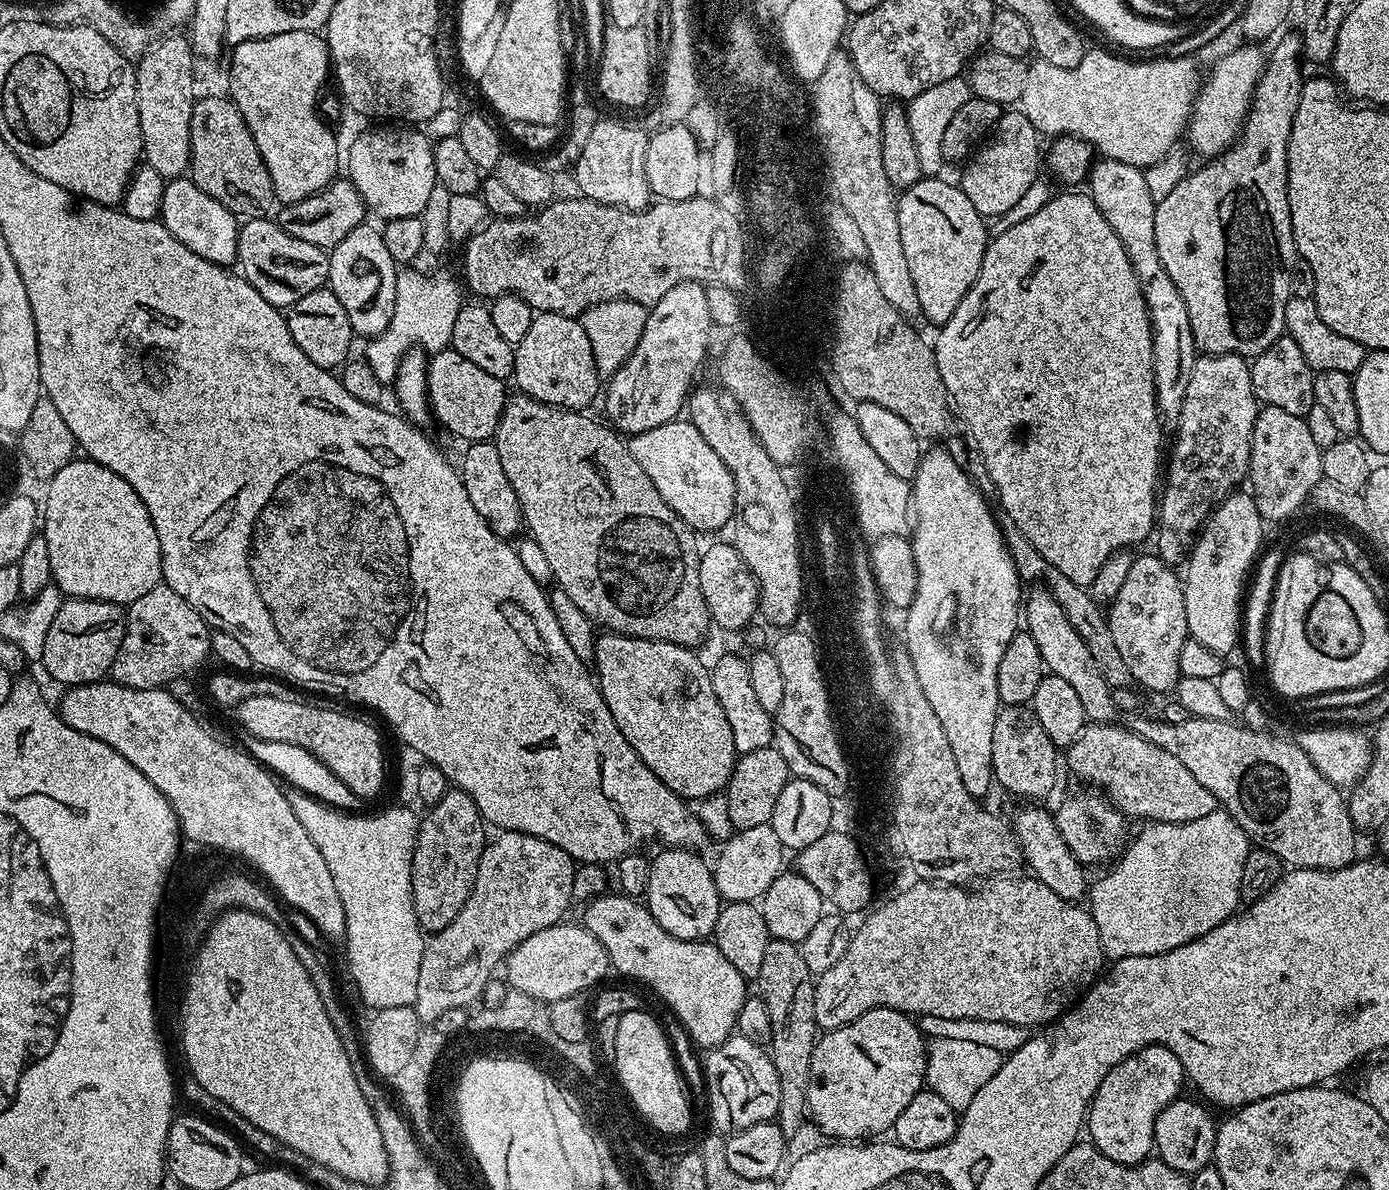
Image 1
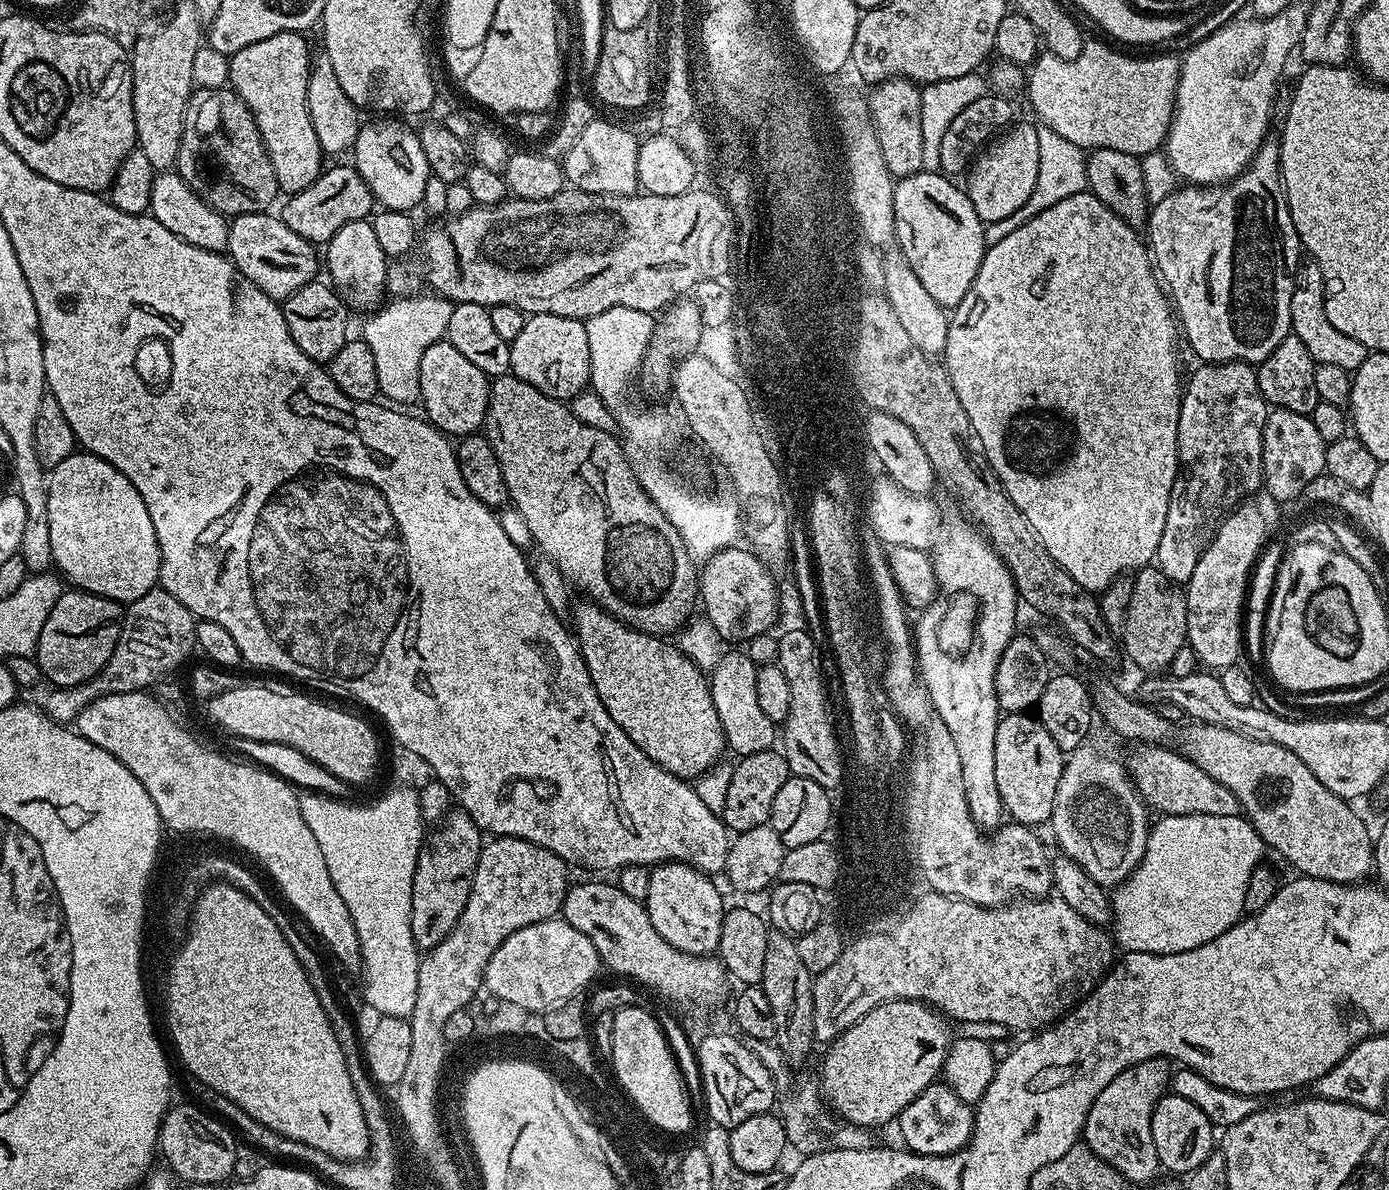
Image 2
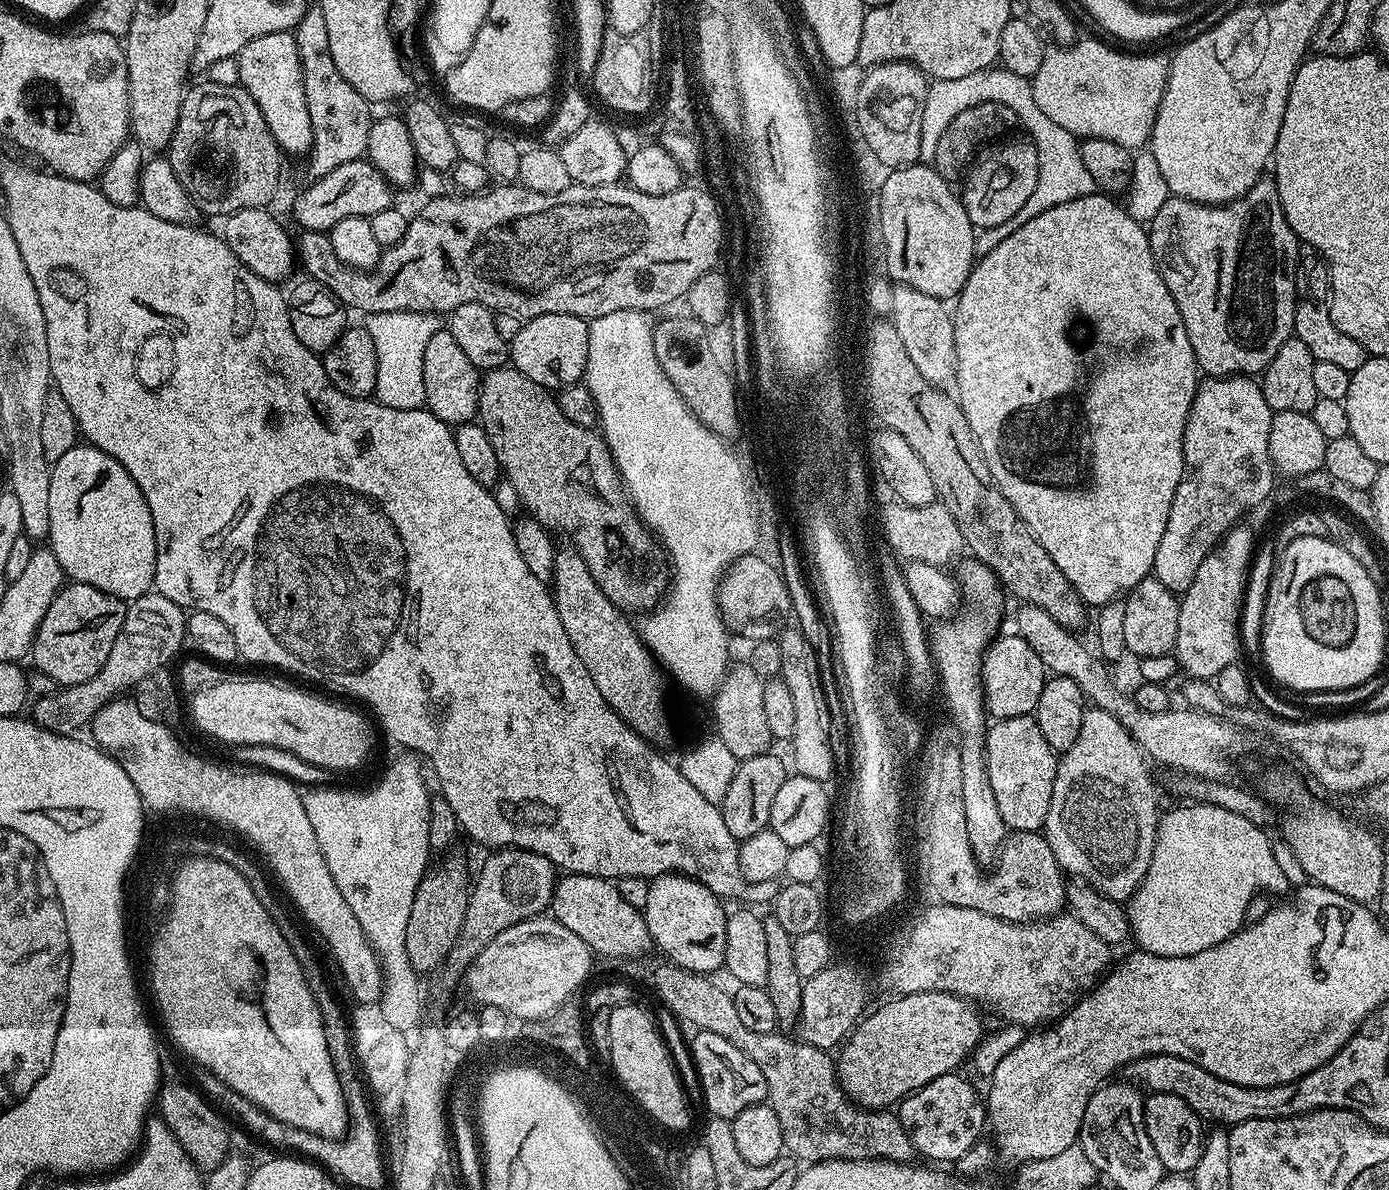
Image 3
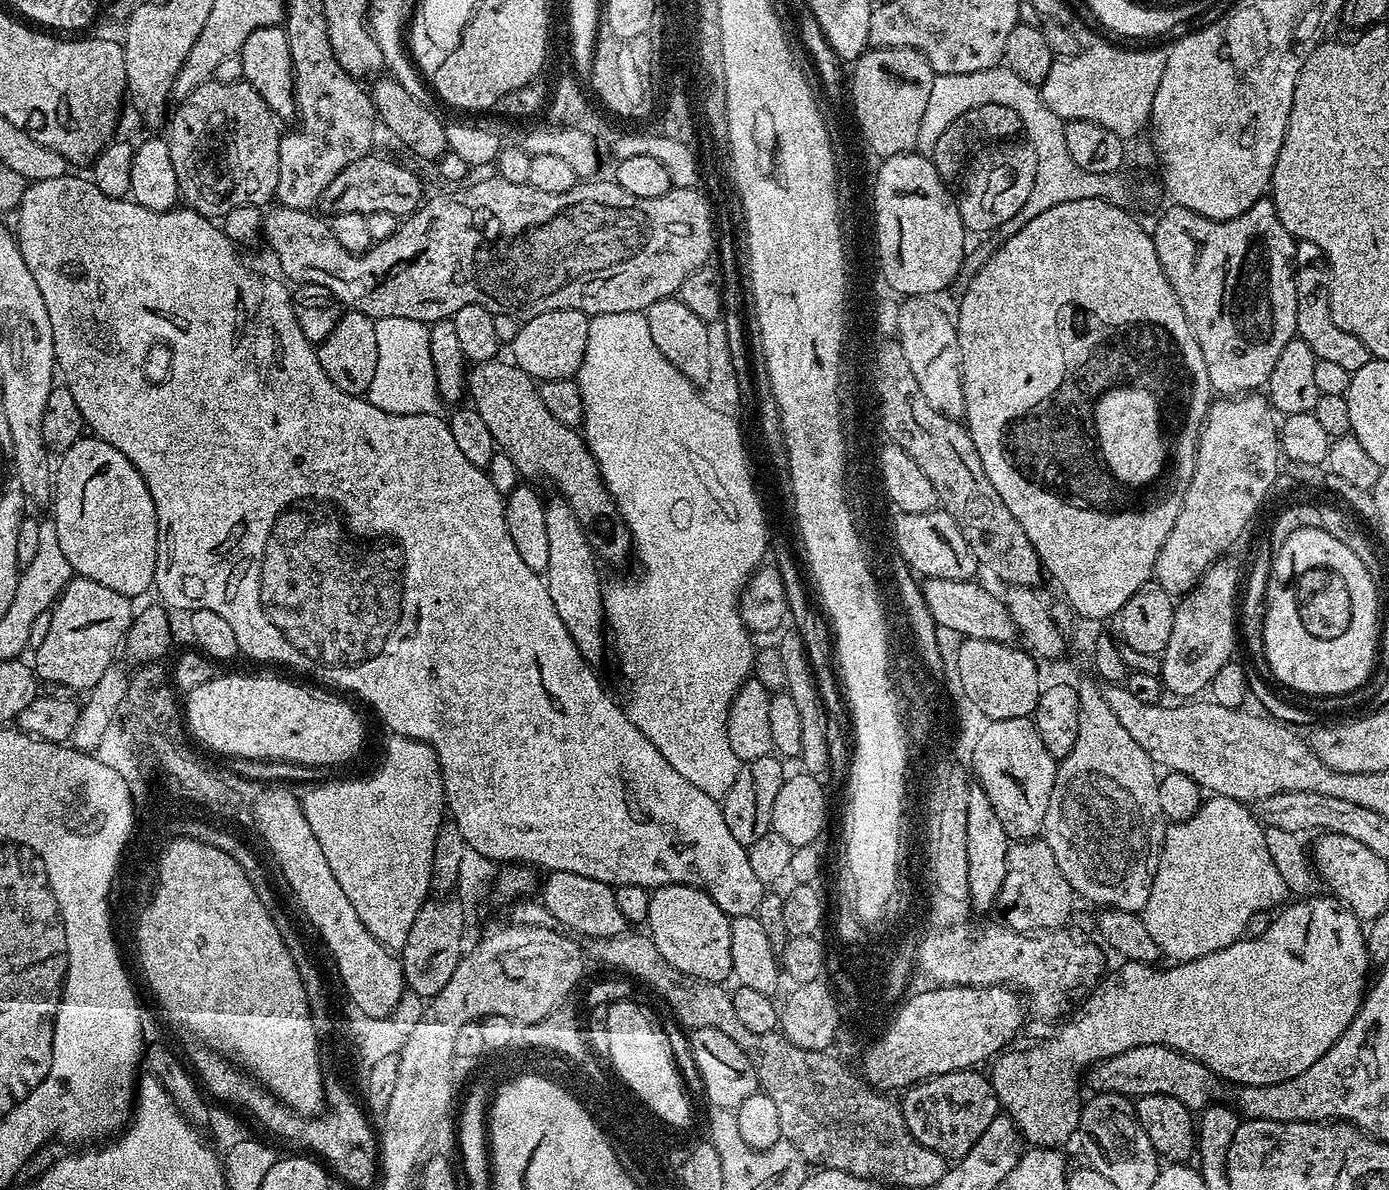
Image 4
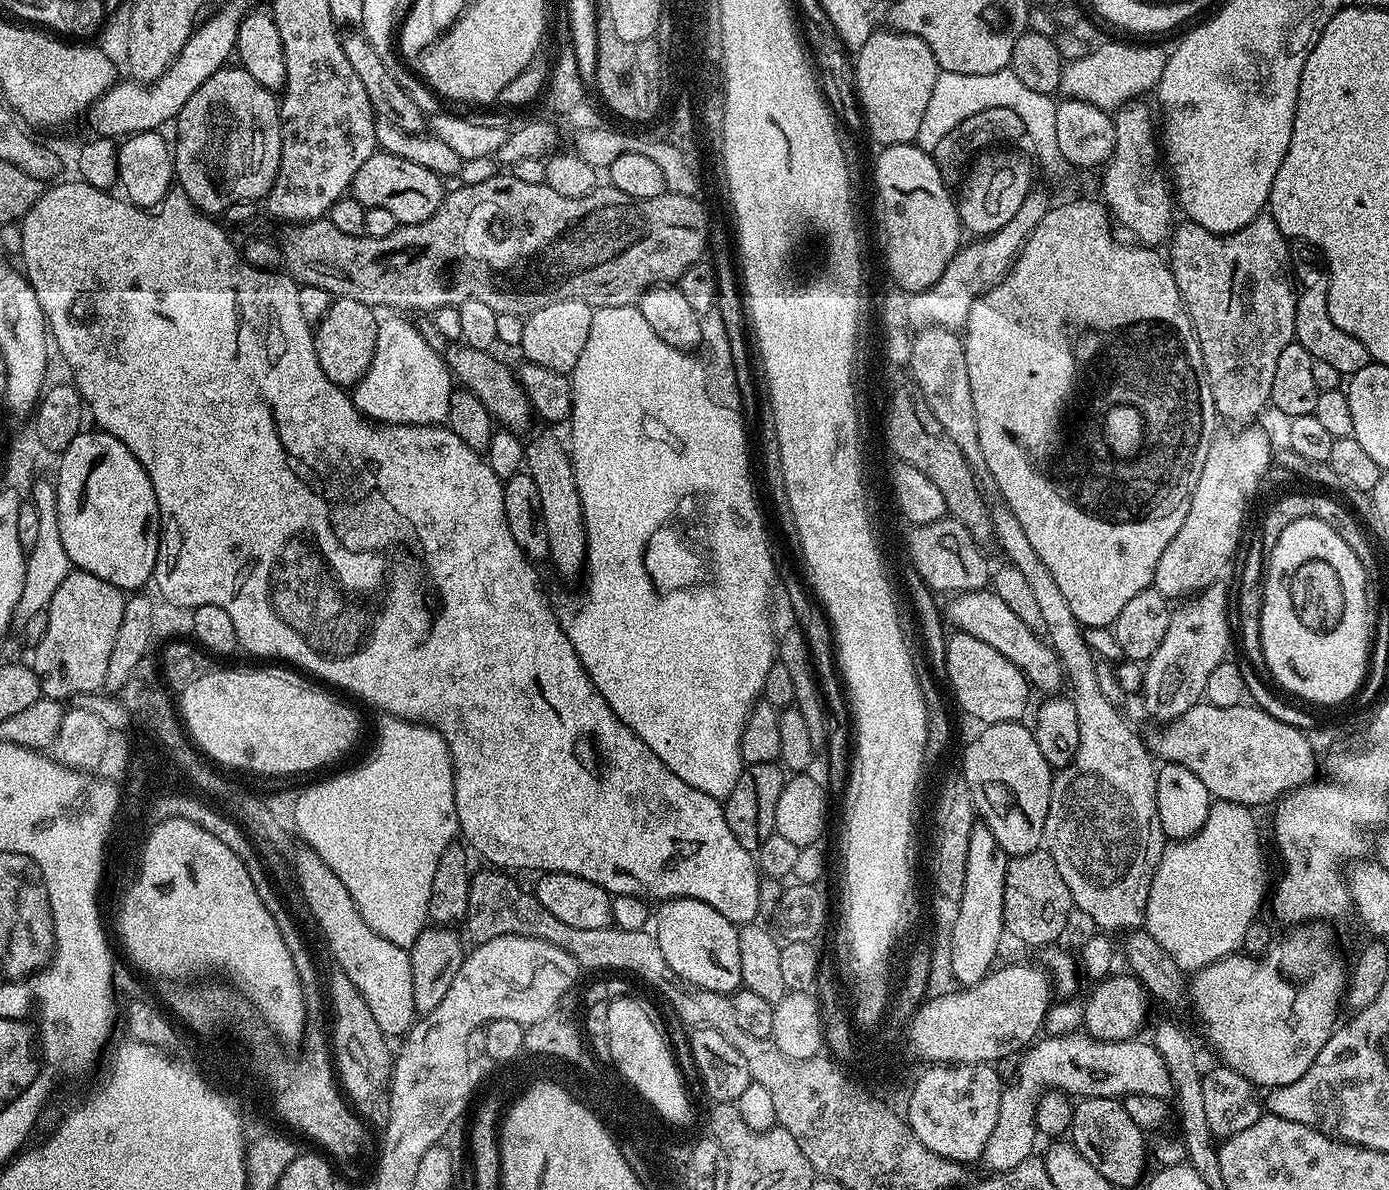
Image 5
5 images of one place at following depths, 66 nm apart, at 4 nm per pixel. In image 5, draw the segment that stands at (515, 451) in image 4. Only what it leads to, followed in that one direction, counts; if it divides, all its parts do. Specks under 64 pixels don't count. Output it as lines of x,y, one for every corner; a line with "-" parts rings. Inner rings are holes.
463,342
449,344
452,345
449,346
448,352
446,351
446,363
459,387
470,389
482,402
482,406
486,406
486,410
499,427
509,428
517,434
523,433
523,428
534,420
534,411
517,380
517,373
512,368
508,369
498,357
492,356
496,354
491,351
479,352

